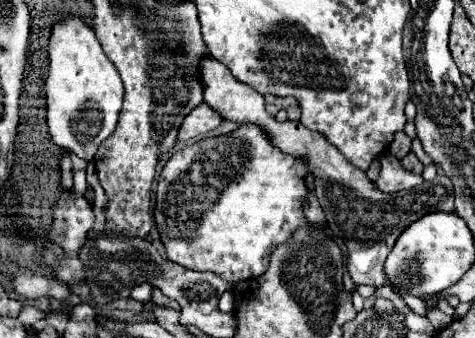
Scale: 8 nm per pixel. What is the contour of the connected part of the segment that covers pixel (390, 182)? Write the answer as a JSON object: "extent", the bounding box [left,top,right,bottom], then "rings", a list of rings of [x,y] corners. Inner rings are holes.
{"extent":[375,152,423,192],"rings":[[[385,152],[381,156],[381,174],[375,184],[383,192],[399,192],[423,184],[423,176],[407,172],[405,168],[401,168],[401,162],[393,154]]]}

